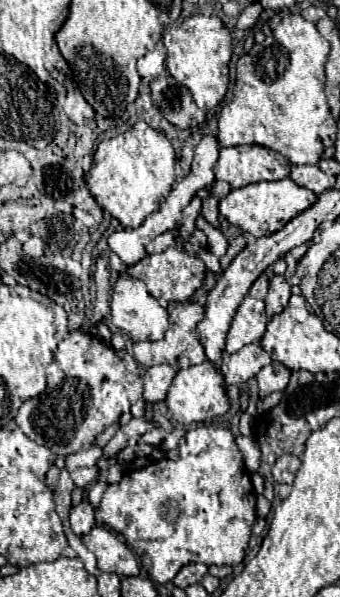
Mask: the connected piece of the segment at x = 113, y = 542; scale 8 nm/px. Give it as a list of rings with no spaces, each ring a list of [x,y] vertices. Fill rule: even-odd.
[[[94,527],[86,537],[82,537],[88,551],[96,555],[98,569],[118,575],[138,575],[138,561],[132,549],[114,537],[104,527]]]

